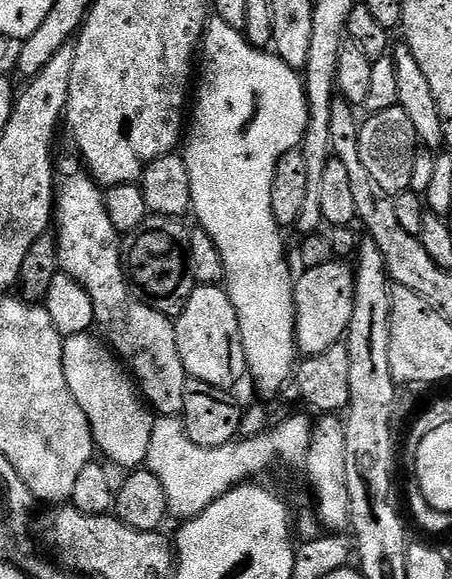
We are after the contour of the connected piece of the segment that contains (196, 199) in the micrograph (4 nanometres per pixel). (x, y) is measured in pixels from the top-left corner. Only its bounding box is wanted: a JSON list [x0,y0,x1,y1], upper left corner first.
[182,17,308,395]

